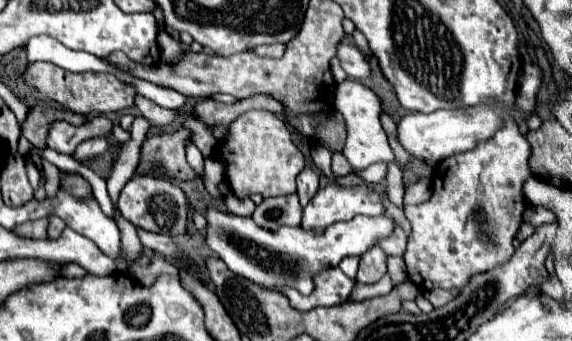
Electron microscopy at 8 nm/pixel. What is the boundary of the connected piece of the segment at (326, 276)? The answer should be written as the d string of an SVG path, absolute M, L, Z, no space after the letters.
M331 267L325 271L319 271L313 277L315 289L311 295L303 295L293 287L279 287L283 295L291 301L291 307L297 311L309 311L319 305L341 305L351 297L351 291L355 287L355 281L347 277L339 267Z

